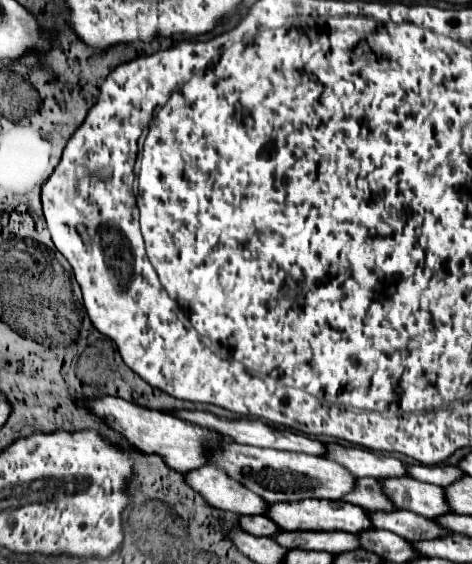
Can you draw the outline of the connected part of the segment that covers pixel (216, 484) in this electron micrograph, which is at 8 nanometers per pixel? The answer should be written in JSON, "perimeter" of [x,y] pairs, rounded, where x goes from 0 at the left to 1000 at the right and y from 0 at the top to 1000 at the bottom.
{"perimeter":[[[428,826],[390,840],[394,858],[453,901],[496,911],[559,911],[564,890],[547,876],[530,876],[517,862],[504,862],[492,848],[479,848],[470,833],[453,826]]]}

